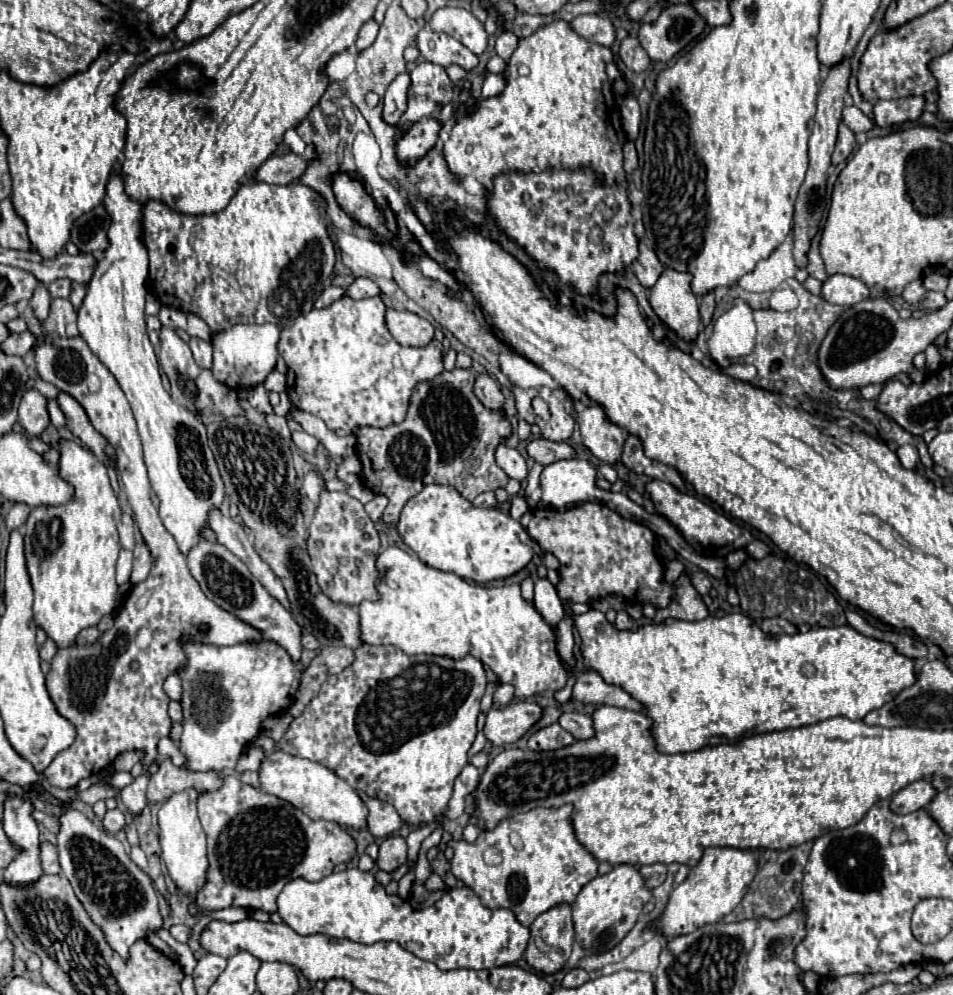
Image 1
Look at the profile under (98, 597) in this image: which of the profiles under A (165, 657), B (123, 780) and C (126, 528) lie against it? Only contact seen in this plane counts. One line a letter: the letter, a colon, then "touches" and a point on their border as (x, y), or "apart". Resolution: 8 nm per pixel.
A: touches (67, 647)
B: apart
C: touches (118, 531)

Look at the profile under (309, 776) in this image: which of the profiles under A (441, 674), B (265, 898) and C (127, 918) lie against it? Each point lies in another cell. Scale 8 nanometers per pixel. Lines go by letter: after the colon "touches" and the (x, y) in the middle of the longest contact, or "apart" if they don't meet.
A: touches (322, 764)
B: touches (301, 809)
C: apart

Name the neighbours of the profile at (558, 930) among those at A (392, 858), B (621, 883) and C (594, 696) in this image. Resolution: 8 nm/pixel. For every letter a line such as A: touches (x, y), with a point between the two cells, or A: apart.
A: apart
B: touches (573, 923)
C: apart

